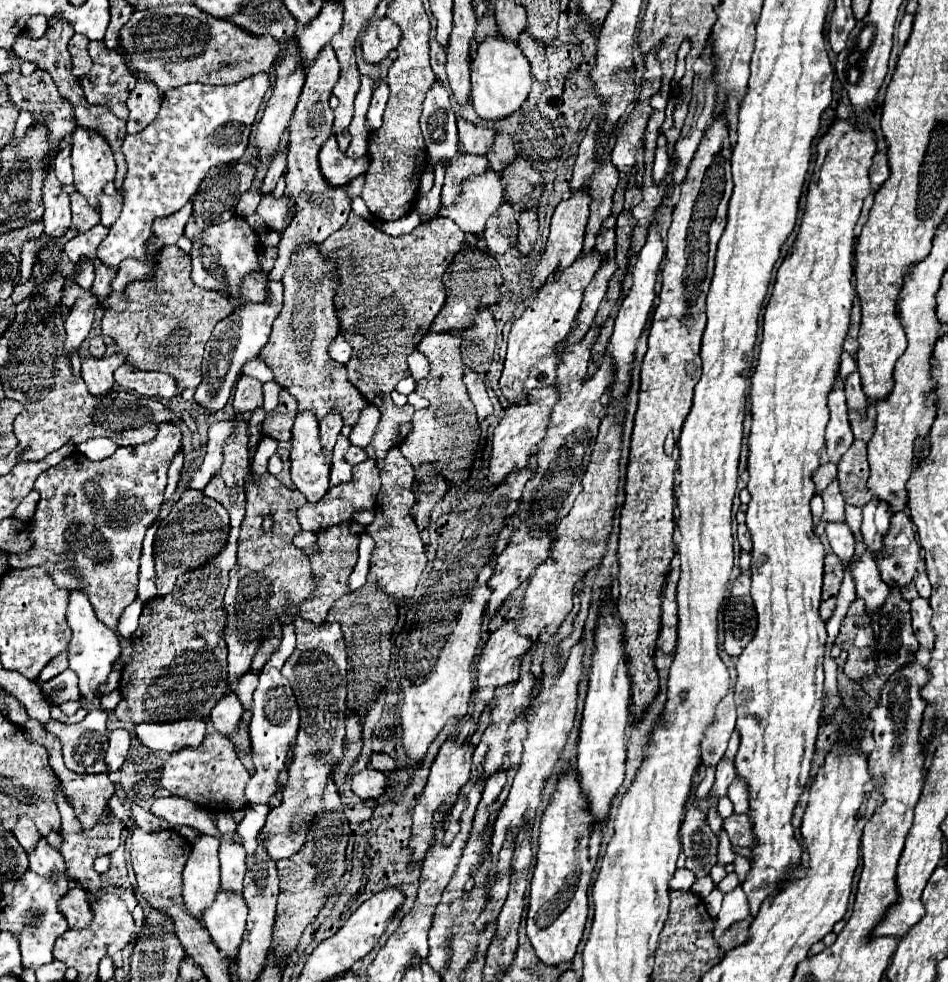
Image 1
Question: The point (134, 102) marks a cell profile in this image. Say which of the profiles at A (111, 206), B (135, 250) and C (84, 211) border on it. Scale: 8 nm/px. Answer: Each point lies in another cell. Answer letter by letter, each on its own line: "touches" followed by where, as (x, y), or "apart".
A: apart
B: touches (153, 119)
C: apart

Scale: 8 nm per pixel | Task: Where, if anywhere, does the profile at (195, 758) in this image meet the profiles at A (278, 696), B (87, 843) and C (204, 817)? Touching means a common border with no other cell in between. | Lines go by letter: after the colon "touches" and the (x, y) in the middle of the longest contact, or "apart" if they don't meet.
A: touches (244, 790)
B: apart
C: touches (192, 801)

